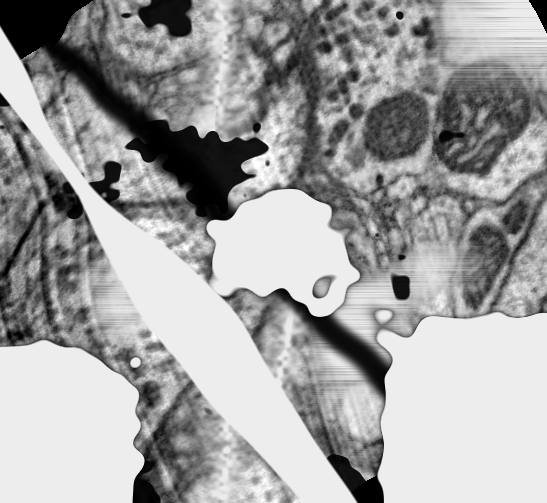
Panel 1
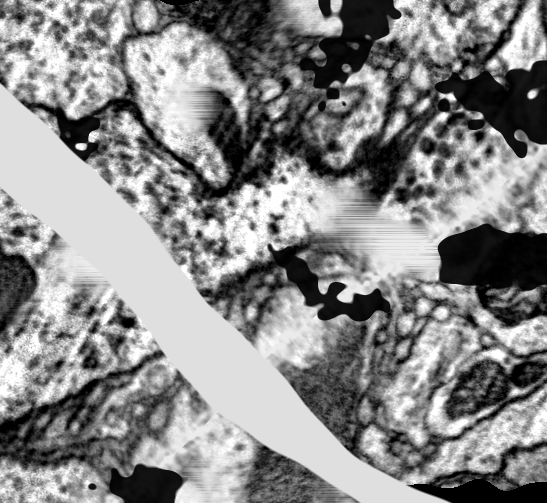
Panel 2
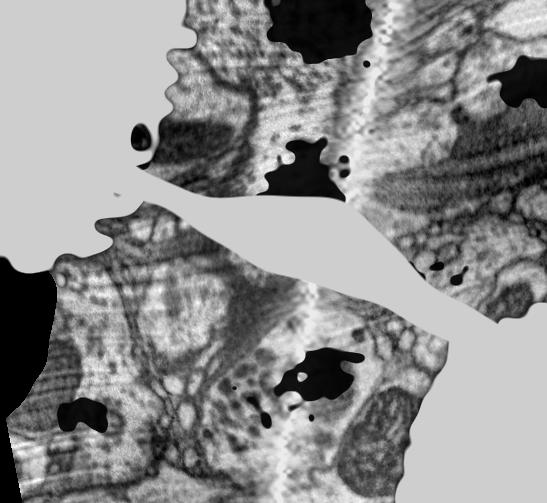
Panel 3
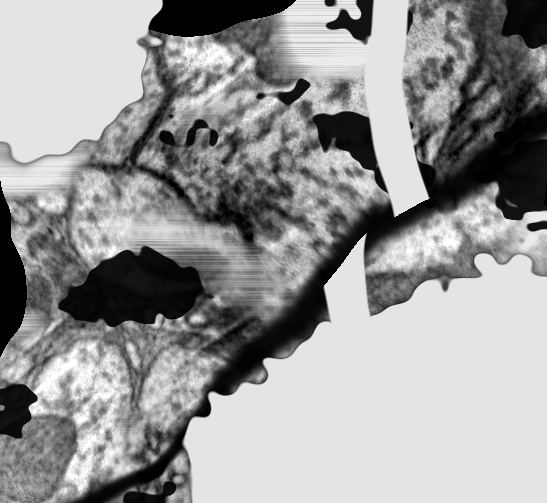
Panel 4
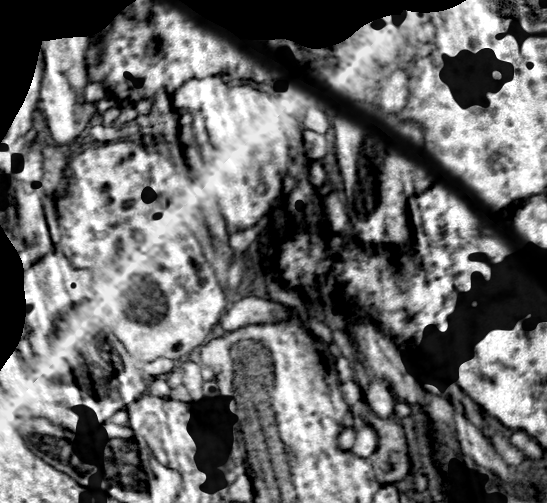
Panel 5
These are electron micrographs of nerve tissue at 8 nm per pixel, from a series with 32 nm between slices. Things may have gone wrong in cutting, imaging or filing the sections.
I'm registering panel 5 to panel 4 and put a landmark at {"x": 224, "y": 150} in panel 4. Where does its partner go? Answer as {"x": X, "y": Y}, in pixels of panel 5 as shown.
{"x": 468, "y": 228}

